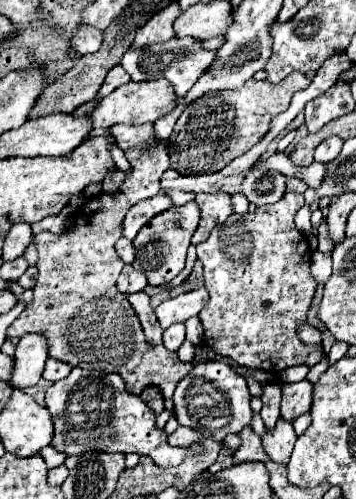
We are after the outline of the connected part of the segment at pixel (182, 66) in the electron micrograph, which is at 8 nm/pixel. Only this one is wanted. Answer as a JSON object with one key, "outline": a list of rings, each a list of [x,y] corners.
{"outline":[[[171,39],[165,43],[149,45],[149,47],[129,47],[121,59],[121,65],[131,75],[131,81],[153,81],[153,79],[167,79],[177,95],[185,95],[193,83],[203,75],[203,71],[211,65],[215,51],[201,49],[201,41],[195,39]]]}

